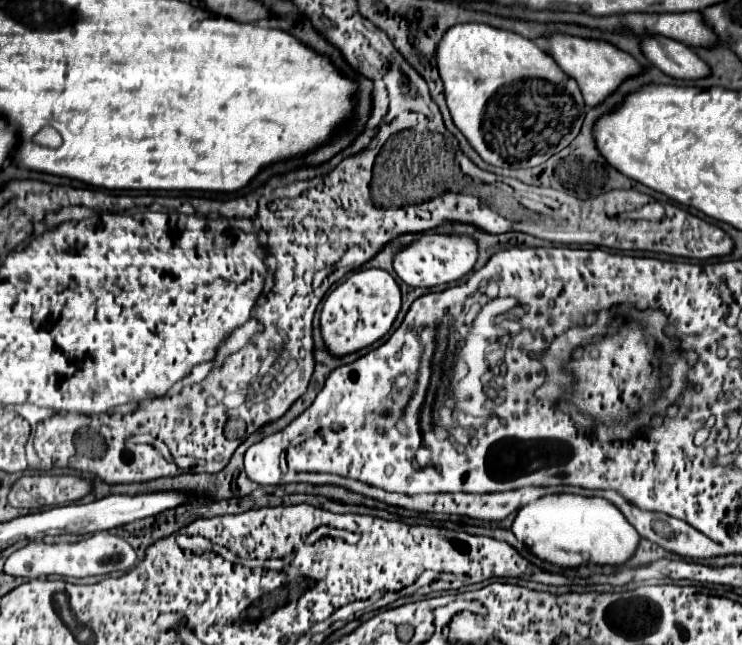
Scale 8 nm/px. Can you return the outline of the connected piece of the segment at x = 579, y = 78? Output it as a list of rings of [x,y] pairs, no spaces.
[[[561,33],[549,37],[547,41],[549,41],[549,55],[569,77],[573,77],[579,83],[583,99],[589,107],[599,107],[609,95],[613,95],[617,91],[617,87],[625,79],[637,77],[645,71],[643,65],[639,65],[639,61],[635,57],[631,57],[629,53],[625,53],[605,41],[587,41],[587,39],[579,39],[579,37],[561,35]]]

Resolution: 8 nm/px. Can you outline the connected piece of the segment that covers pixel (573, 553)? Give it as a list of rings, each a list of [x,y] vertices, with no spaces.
[[[571,493],[545,495],[517,511],[513,533],[521,539],[533,555],[559,567],[579,567],[585,561],[619,565],[627,561],[639,543],[639,533],[627,519],[601,497],[583,497]]]

